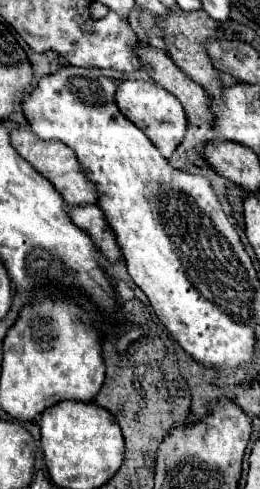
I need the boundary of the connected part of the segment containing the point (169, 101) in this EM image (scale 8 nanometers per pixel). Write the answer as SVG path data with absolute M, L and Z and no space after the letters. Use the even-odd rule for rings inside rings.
M144 80L120 82L120 86L116 90L116 104L118 104L120 112L152 140L152 144L160 150L160 154L164 158L170 158L172 152L180 146L180 142L186 136L188 118L184 114L184 108L170 92L160 88L156 82L144 82Z

